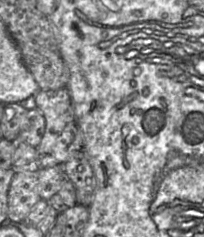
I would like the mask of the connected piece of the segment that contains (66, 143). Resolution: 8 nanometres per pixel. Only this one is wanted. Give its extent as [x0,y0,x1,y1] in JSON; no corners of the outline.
[35,88,82,168]

